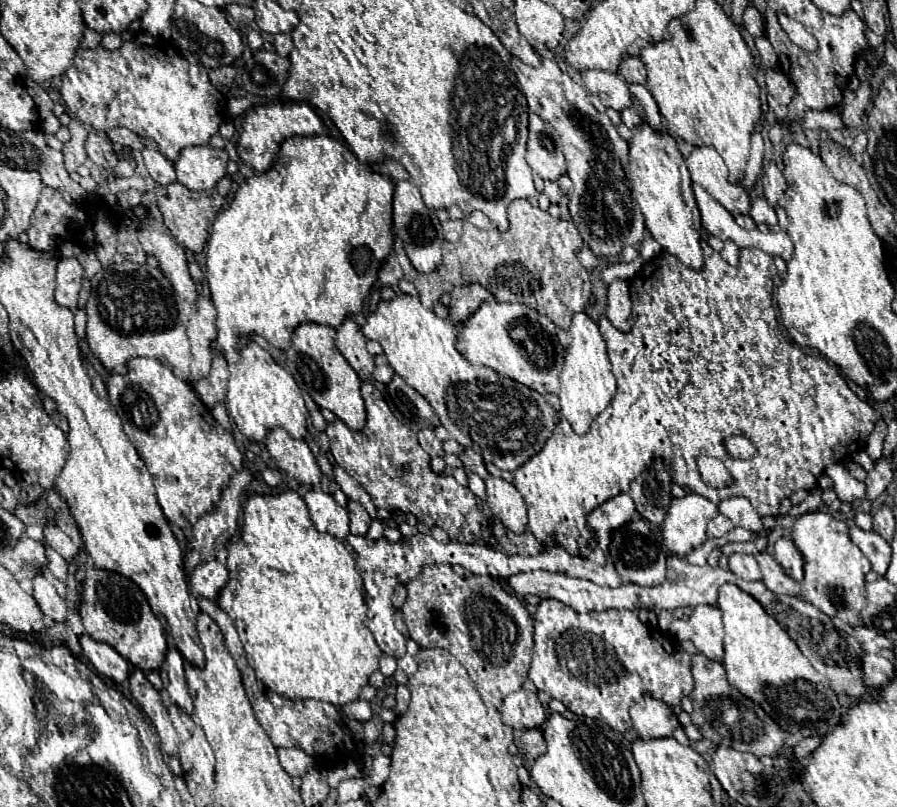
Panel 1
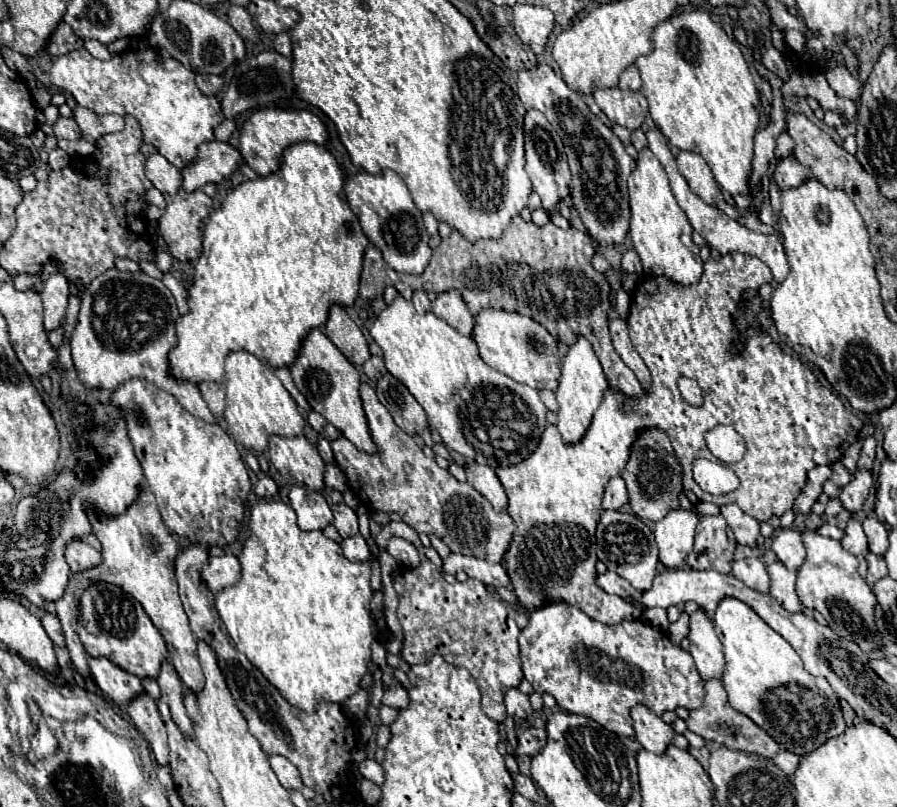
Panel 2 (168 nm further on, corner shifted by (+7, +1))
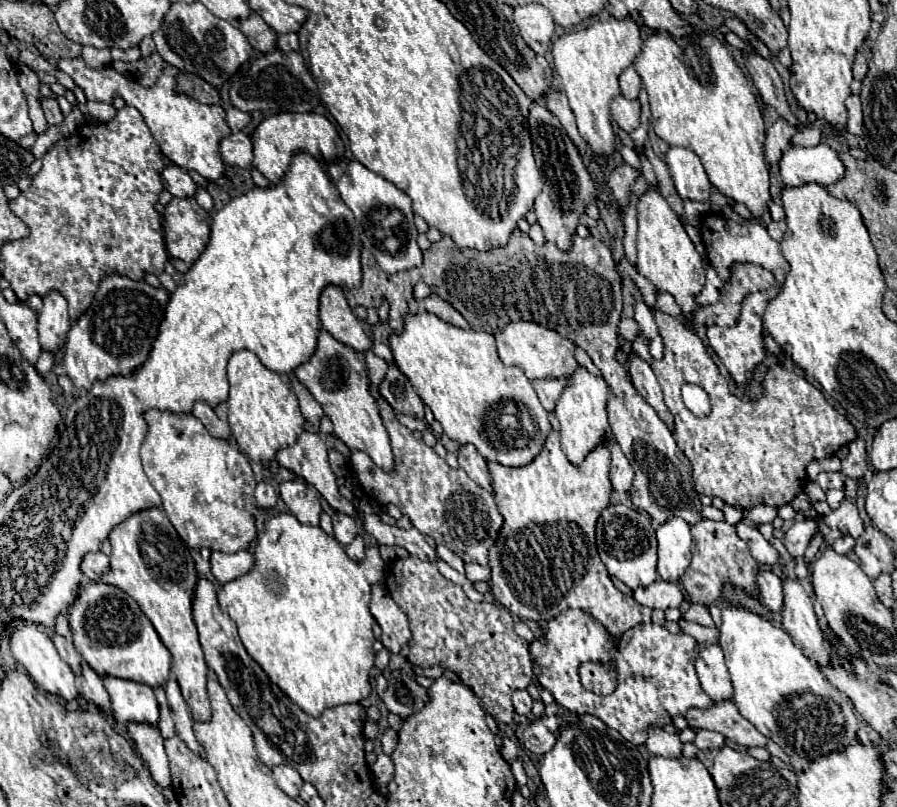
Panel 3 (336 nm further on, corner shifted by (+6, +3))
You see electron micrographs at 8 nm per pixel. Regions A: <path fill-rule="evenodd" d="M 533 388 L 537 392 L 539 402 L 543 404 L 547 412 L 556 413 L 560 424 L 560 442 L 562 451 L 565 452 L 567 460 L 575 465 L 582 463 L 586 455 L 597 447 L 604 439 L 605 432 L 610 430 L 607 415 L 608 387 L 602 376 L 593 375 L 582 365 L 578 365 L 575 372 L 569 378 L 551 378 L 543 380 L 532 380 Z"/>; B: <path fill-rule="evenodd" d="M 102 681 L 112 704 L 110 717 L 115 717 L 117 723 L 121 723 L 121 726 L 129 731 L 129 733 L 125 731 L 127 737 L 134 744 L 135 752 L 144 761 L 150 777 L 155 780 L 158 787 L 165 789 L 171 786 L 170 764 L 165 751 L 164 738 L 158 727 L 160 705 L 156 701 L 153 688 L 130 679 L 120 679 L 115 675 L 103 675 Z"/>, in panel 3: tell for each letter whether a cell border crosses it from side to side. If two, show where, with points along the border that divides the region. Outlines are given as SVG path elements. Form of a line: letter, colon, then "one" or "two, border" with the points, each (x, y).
A: two, border (568, 378), (555, 403), (554, 411)
B: two, border (157, 724), (128, 721), (123, 725)

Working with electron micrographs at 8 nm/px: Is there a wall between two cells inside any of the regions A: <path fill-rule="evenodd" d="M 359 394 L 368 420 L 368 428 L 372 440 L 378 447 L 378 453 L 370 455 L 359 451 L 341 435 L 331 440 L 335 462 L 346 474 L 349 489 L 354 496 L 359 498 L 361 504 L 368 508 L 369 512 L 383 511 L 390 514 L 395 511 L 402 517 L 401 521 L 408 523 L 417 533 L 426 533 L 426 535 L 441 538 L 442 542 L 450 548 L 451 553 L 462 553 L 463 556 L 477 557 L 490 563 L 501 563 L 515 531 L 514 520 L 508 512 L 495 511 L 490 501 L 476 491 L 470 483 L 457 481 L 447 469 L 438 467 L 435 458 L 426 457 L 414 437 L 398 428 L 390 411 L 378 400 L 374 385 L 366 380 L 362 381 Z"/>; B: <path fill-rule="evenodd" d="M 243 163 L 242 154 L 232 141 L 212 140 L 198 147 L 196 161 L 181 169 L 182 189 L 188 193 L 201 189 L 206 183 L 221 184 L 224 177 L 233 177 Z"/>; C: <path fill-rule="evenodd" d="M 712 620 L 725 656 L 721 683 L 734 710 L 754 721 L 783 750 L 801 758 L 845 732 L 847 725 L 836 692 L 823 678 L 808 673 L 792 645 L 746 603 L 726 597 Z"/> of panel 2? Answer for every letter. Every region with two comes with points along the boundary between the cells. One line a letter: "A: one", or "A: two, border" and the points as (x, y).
A: one
B: one
C: one

